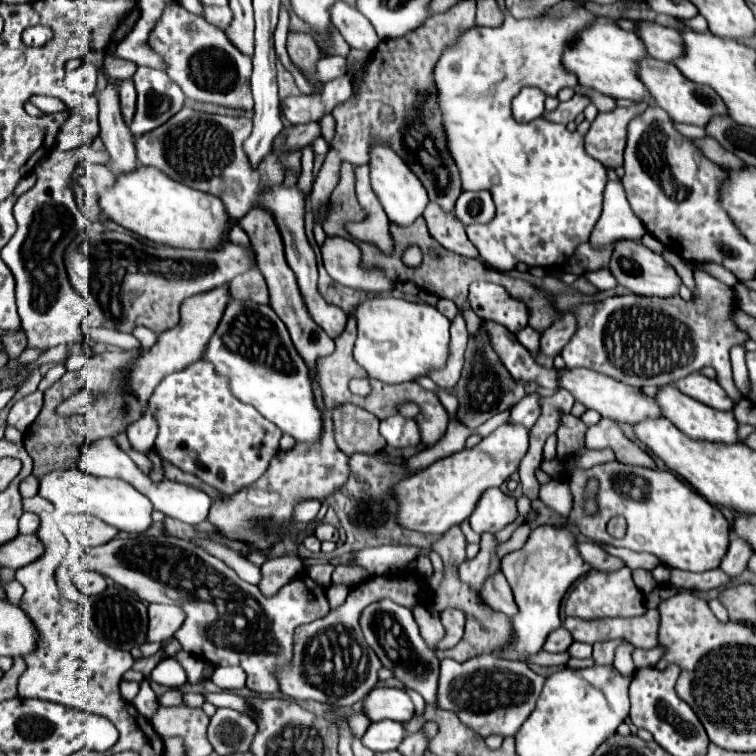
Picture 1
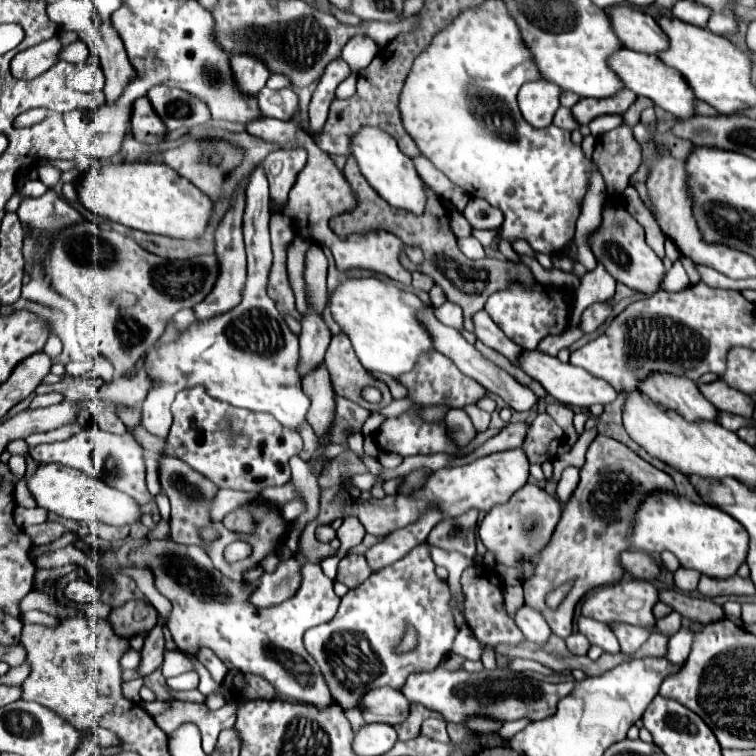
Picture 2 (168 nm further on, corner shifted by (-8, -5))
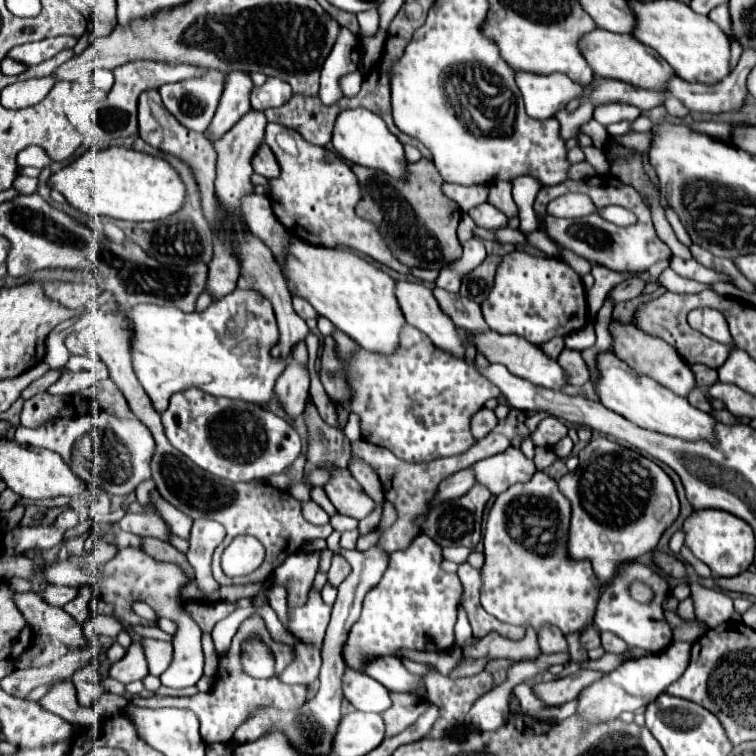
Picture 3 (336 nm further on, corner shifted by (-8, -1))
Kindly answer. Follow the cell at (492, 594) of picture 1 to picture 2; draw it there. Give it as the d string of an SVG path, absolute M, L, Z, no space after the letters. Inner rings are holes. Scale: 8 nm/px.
M526 605L516 611L514 621L516 621L518 629L524 633L524 637L530 641L536 641L536 643L544 643L552 633L548 623L544 621L544 617L540 617L540 613L536 613L534 609L530 609Z

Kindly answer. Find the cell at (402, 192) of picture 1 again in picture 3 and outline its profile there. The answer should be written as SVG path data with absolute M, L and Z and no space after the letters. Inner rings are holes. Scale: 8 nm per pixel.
M358 107L358 109L340 111L332 131L332 145L350 163L372 167L372 169L384 169L392 177L404 177L406 157L404 157L402 143L396 139L396 135L388 131L382 117L378 117L368 109Z

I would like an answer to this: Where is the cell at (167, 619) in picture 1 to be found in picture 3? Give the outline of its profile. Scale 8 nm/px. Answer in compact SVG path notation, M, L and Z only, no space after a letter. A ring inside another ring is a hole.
M134 641L126 651L126 655L110 665L108 675L124 685L144 679L148 675L148 665L144 661L144 651L140 649L140 641Z

